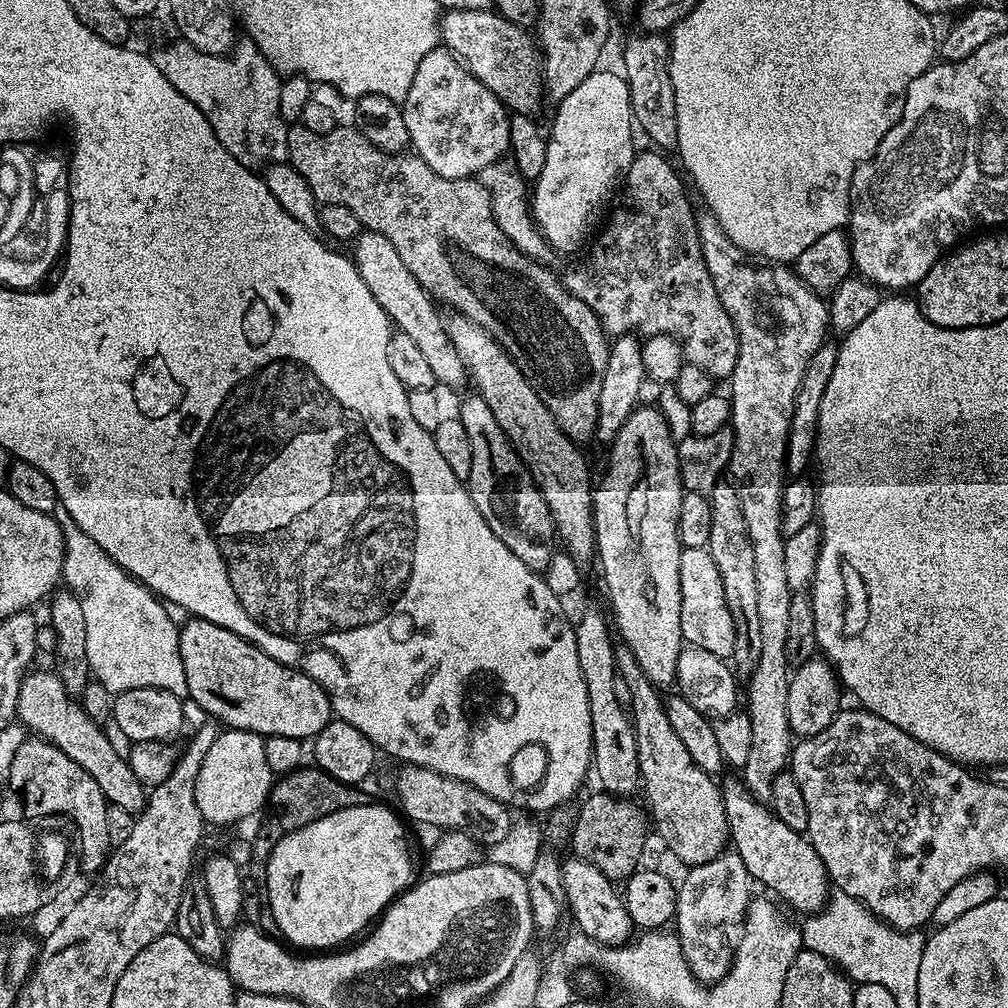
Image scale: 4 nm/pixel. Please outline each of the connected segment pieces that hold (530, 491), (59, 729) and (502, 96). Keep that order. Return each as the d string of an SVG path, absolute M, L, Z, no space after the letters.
M471 395L461 402L460 412L458 412L462 427L470 437L472 451L470 474L466 481L470 498L478 514L486 518L486 526L490 526L490 530L494 530L494 534L498 534L498 538L502 538L502 542L506 542L506 546L510 546L510 550L514 550L514 554L518 554L518 558L522 558L522 562L526 562L528 568L534 572L543 573L554 555L554 549L548 545L548 539L553 539L554 529L552 515L546 506L546 498L542 498L540 487L534 482L530 470L524 465L524 459L516 453L514 446L506 438L502 426L498 426L490 406L486 406L486 402L480 395Z
M29 671L25 675L18 690L16 720L33 737L50 741L58 746L58 750L62 750L62 754L66 754L66 758L74 758L74 762L78 762L78 766L82 766L82 770L86 770L86 774L98 782L98 790L102 790L109 805L139 814L146 803L146 786L135 776L129 761L118 757L110 746L103 727L87 716L83 704L67 692L55 671L36 671Z
M454 8L447 9L440 17L440 38L443 47L447 48L453 56L459 60L460 65L466 69L470 74L474 74L474 78L478 78L478 82L482 82L482 86L486 86L497 98L504 104L505 108L511 110L513 113L520 113L526 117L531 117L534 112L538 111L540 108L540 103L545 103L546 93L544 90L544 85L542 83L542 57L540 55L540 49L538 47L537 41L533 39L531 35L528 36L524 33L525 29L521 25L510 22L504 16L500 15L499 12L495 10L489 10L488 8L483 8L482 10L458 10Z

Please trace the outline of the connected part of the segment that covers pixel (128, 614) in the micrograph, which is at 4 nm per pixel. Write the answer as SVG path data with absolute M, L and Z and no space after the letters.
M56 504L51 515L63 534L63 581L80 597L86 623L86 654L93 677L112 695L138 688L165 688L175 696L188 696L186 670L182 670L180 630L163 609L163 600L145 584L129 576L80 526L66 506Z

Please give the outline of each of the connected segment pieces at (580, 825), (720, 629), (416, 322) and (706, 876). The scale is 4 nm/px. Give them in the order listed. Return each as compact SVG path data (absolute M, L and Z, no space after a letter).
M603 790L597 791L597 793L597 796L590 797L584 805L579 805L572 825L571 851L582 857L586 862L598 866L598 870L602 870L602 874L606 874L608 880L624 882L641 867L640 855L644 852L644 839L648 836L648 828L650 832L650 824L646 819L645 809L641 805L640 809L638 805L631 804L633 802L631 799L614 796Z
M684 548L680 553L680 589L682 590L682 634L684 644L710 650L715 656L731 657L734 650L734 618L730 618L730 606L726 606L726 594L722 591L722 574L714 566L707 548Z
M367 230L361 231L356 237L354 247L356 249L350 252L350 259L356 265L362 282L366 282L366 287L369 288L370 294L374 294L378 306L386 310L389 321L399 331L410 334L410 338L414 338L418 350L422 350L422 355L434 369L437 385L445 384L448 388L460 388L464 380L466 384L470 373L465 368L458 350L454 350L454 346L448 340L444 329L444 316L436 313L437 303L421 286L418 278L410 274L406 262L402 262L402 257L398 255L398 250L394 250L392 243L382 234Z
M725 850L720 853L718 858L714 858L710 862L693 864L685 872L688 873L685 874L684 881L679 881L676 890L674 931L680 940L684 957L694 974L694 978L700 981L701 985L711 986L732 969L734 937L743 925L744 917L748 915L750 877L742 858L738 858L735 850Z

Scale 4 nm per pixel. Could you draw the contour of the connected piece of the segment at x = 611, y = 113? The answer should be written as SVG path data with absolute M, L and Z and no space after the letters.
M597 70L590 73L586 78L582 78L582 82L578 82L578 86L574 86L574 90L570 90L570 94L566 94L566 98L559 100L555 108L556 117L552 120L552 129L546 132L546 143L543 145L545 164L531 189L530 207L541 236L553 249L560 250L576 248L584 239L589 239L588 231L597 227L596 219L599 218L604 203L617 195L638 148L637 145L632 145L634 121L630 90L619 71Z

